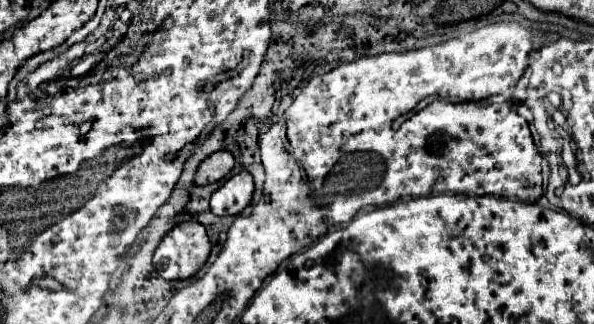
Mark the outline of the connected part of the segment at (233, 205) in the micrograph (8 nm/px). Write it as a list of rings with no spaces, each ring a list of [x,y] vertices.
[[[244,170],[230,180],[226,180],[210,198],[210,208],[216,216],[226,214],[240,214],[252,200],[254,192],[254,180]]]

